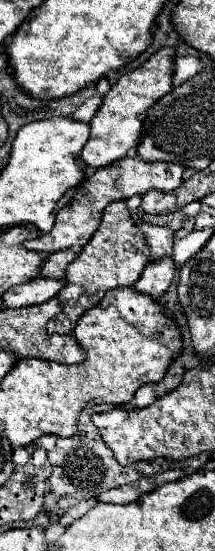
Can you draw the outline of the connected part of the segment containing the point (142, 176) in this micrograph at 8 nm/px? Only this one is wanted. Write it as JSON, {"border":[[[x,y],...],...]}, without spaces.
{"border":[[[126,156],[124,160],[118,160],[118,162],[114,162],[110,166],[104,166],[104,168],[98,168],[94,172],[94,176],[86,178],[82,182],[82,186],[76,188],[76,194],[74,194],[72,202],[58,212],[54,228],[48,234],[42,234],[36,240],[24,242],[24,246],[28,250],[42,252],[42,254],[52,254],[56,250],[80,252],[88,244],[88,240],[94,236],[94,232],[98,230],[104,208],[110,202],[126,200],[126,198],[132,198],[134,194],[146,194],[148,190],[154,190],[154,188],[158,188],[158,190],[176,190],[182,184],[182,174],[184,174],[182,164],[146,162],[140,156]]]}

